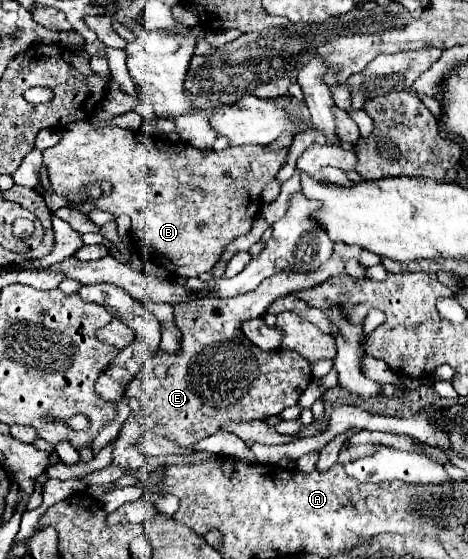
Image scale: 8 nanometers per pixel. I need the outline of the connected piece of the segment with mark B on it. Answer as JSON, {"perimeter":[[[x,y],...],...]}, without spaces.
{"perimeter":[[[86,120],[72,122],[68,128],[62,130],[62,140],[52,148],[44,150],[44,164],[50,172],[50,186],[56,194],[78,200],[80,186],[88,188],[90,182],[110,182],[112,194],[100,196],[94,204],[104,212],[110,214],[126,214],[132,220],[132,232],[140,240],[140,252],[158,256],[162,266],[172,276],[200,276],[210,272],[214,264],[222,258],[218,250],[224,254],[226,246],[242,236],[248,234],[252,228],[254,218],[261,209],[261,193],[270,180],[276,178],[278,170],[288,160],[288,148],[272,150],[270,146],[236,146],[226,150],[198,150],[190,144],[152,144],[152,142],[138,142],[132,130],[118,128],[118,126],[104,126],[94,130]]]}

